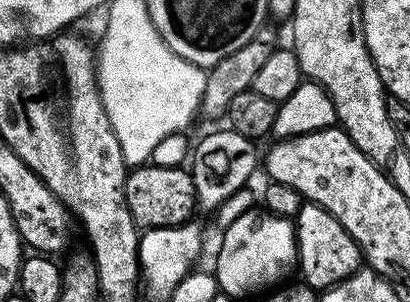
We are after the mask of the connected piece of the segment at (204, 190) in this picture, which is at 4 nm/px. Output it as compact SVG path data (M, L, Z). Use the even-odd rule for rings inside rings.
M231 129L224 130L213 131L210 135L203 136L198 143L196 140L191 151L191 174L197 194L197 206L202 212L216 212L233 194L249 183L248 179L256 171L259 171L258 144Z

